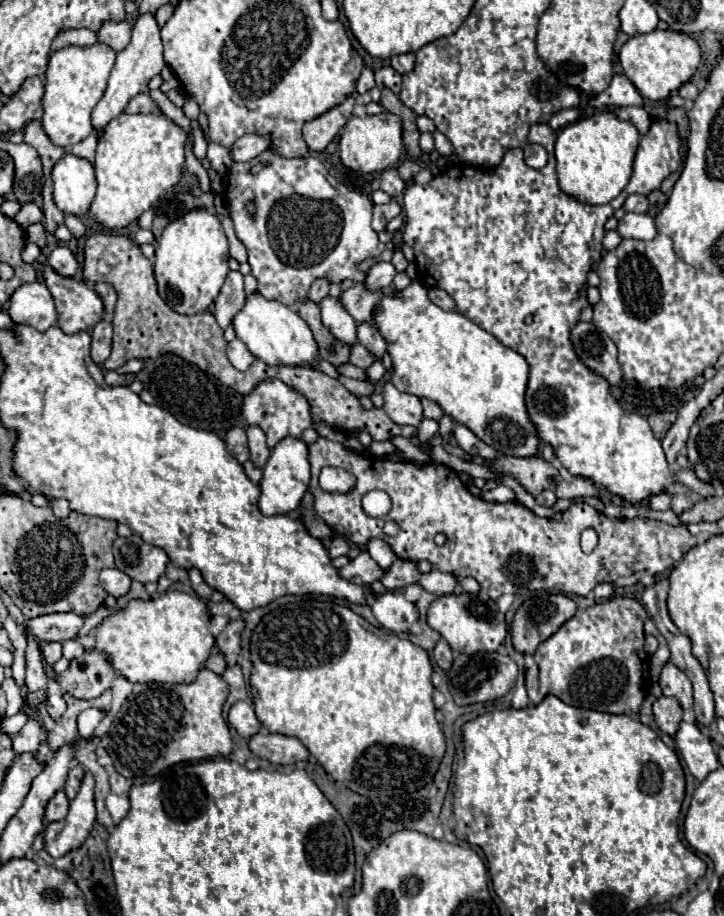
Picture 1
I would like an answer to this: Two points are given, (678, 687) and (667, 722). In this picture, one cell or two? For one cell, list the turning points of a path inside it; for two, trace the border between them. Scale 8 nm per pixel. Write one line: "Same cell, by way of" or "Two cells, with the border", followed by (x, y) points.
Two cells, with the border (663, 695), (667, 697), (677, 698), (680, 701), (680, 706), (682, 706), (683, 711), (685, 713)

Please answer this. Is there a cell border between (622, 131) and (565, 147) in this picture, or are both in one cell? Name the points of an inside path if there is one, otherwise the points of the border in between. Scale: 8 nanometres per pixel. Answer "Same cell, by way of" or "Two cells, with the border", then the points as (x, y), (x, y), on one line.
Same cell, by way of (568, 133)

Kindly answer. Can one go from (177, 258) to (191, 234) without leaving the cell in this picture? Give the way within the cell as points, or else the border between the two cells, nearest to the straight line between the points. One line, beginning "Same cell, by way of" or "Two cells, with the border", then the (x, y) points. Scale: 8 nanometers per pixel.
Same cell, by way of (187, 248)

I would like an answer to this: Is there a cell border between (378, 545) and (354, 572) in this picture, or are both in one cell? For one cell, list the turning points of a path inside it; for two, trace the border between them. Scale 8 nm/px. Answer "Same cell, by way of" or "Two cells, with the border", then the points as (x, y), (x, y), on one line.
Two cells, with the border (365, 549), (366, 552), (368, 552), (368, 554), (370, 554), (370, 556), (385, 571)

